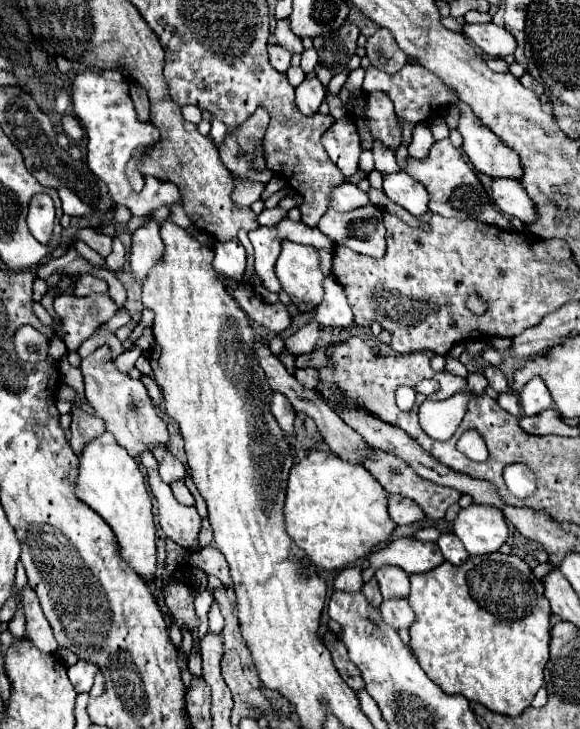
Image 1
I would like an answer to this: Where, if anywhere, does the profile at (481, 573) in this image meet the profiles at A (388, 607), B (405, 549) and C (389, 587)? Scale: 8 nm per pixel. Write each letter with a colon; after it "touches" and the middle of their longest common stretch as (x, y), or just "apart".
A: touches (413, 612)
B: touches (427, 570)
C: touches (409, 586)

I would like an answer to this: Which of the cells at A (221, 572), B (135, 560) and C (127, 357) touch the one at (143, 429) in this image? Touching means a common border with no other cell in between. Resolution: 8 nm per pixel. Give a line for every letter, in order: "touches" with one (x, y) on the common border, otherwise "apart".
A: apart
B: touches (121, 444)
C: touches (118, 368)

